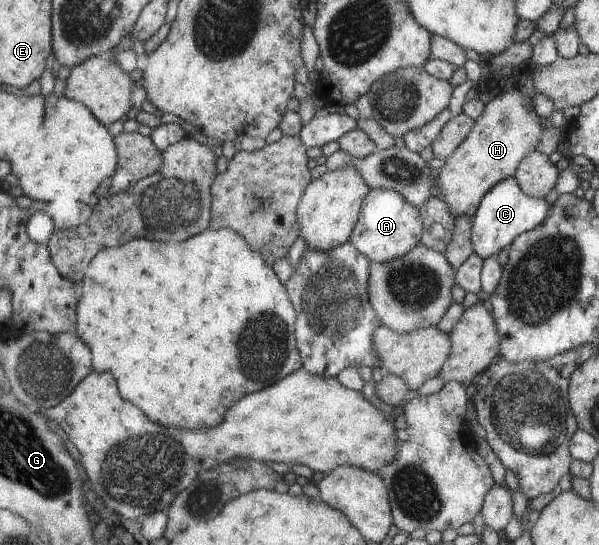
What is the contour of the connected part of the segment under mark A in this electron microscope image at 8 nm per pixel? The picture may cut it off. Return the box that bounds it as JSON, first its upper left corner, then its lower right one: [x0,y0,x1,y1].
[348,188,422,262]

